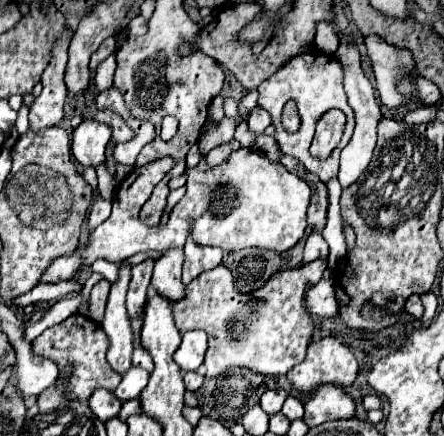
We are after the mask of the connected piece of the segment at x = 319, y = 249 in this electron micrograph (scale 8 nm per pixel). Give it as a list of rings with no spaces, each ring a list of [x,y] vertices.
[[[311,231],[311,235],[305,241],[305,257],[303,257],[303,261],[309,263],[309,261],[313,261],[317,257],[327,257],[327,253],[329,253],[329,247],[327,247],[323,235],[317,233],[317,231]]]

